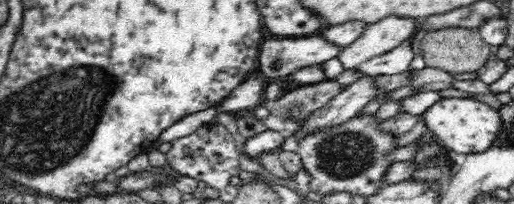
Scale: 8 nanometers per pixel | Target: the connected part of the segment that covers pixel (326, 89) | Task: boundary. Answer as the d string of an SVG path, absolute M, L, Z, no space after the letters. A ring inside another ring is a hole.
M337 80L298 86L283 97L279 96L279 100L265 102L270 115L263 119L263 123L269 130L277 131L283 137L291 137L312 111L327 105L345 89Z

